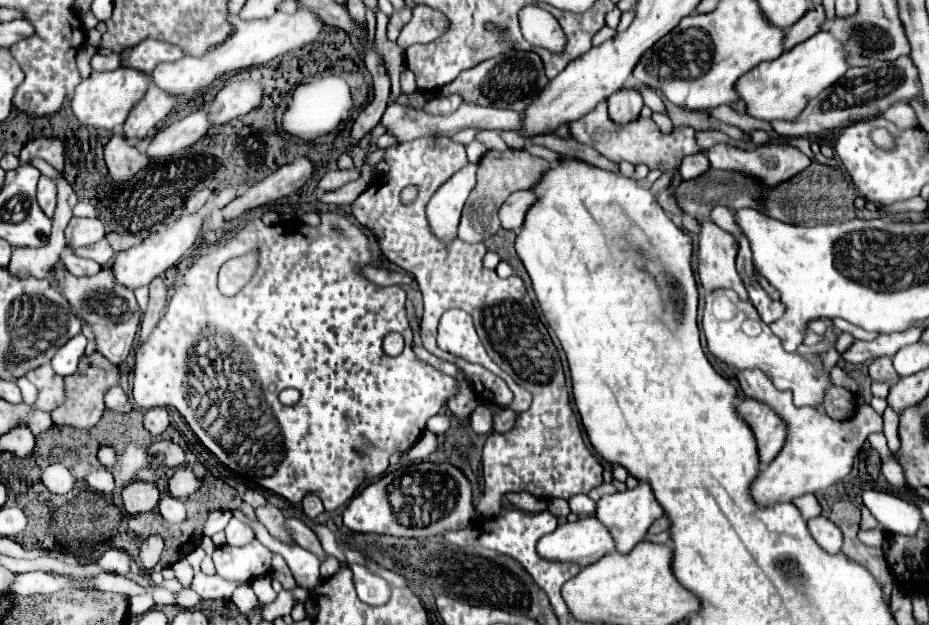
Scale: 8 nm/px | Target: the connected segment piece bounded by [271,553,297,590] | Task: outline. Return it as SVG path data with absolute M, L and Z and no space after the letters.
M273 553L271 569L275 569L271 575L272 578L278 580L282 584L283 589L290 590L297 587L288 565L280 554Z

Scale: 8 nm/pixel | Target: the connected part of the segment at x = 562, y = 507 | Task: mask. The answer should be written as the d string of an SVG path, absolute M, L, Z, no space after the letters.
M550 500L548 502L548 512L552 512L556 518L566 518L570 514L570 508L568 508L568 502L566 500Z

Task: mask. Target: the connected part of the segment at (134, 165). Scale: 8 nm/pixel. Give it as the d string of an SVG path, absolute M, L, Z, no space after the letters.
M114 134L104 146L104 160L112 182L126 182L148 166L148 156L140 154L122 134Z

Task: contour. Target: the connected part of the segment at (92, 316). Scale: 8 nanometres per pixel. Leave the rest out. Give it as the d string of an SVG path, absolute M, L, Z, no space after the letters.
M104 266L94 276L82 276L76 278L70 272L64 272L64 268L56 270L56 276L60 284L52 284L66 300L76 308L80 318L84 318L96 334L96 346L98 352L104 354L112 364L122 366L134 346L136 330L140 324L140 308L136 304L134 292L128 292L128 288L120 288L118 284L112 284L112 272L108 272L108 266Z

